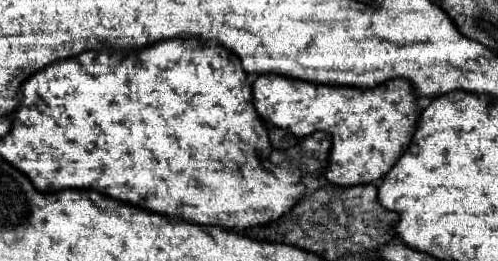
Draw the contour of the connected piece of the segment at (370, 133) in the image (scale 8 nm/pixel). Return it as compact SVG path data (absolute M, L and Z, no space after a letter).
M261 75L253 83L253 105L263 121L287 129L295 137L307 137L315 131L329 133L333 145L325 175L331 183L345 187L381 179L409 145L419 115L413 89L403 79L393 79L373 89L355 89L319 87L317 83L283 79L279 75Z

